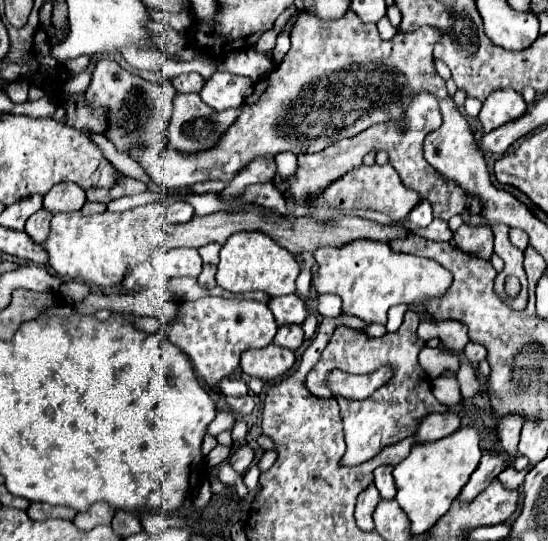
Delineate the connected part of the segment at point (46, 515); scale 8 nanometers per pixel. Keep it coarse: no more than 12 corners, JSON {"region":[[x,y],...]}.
{"region":[[33,502],[27,514],[33,520],[67,518],[77,512],[65,506]]}

